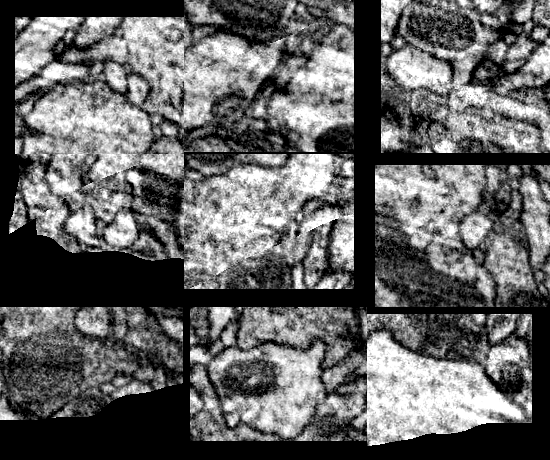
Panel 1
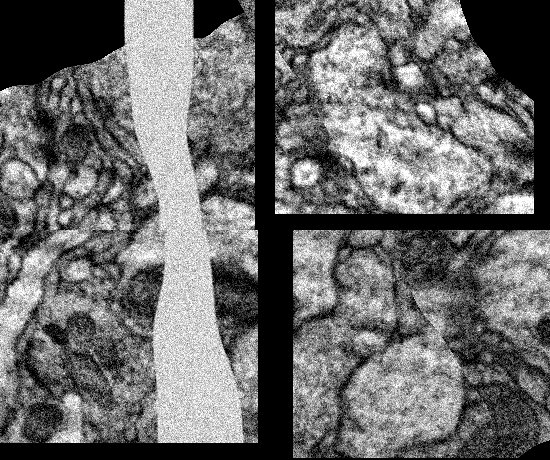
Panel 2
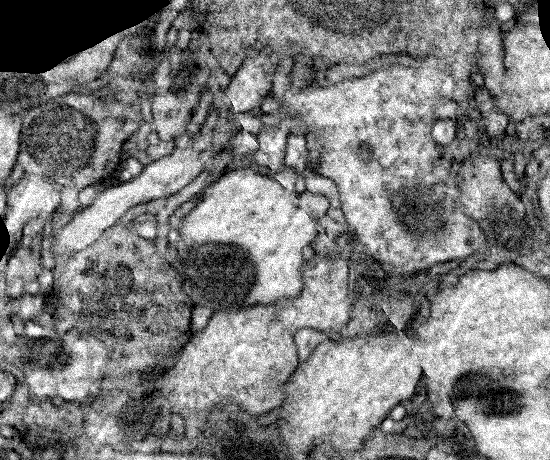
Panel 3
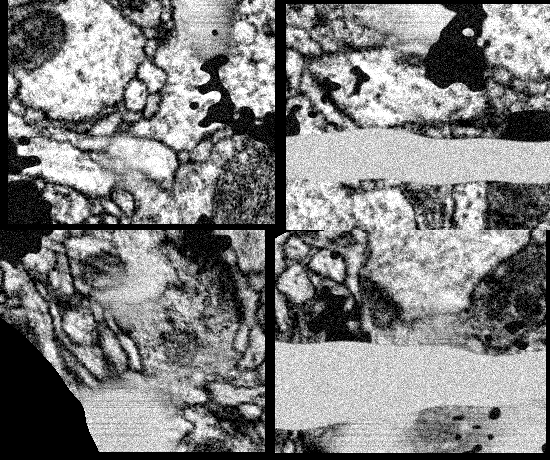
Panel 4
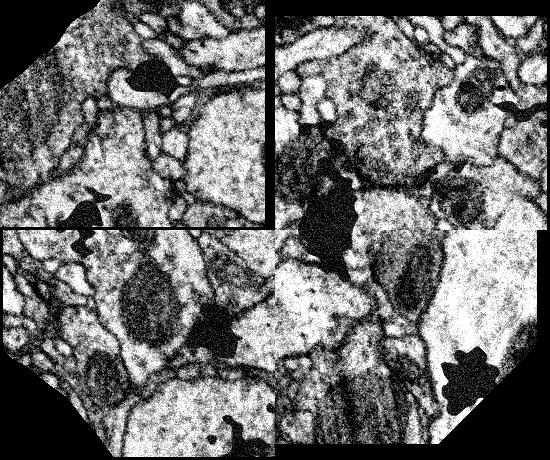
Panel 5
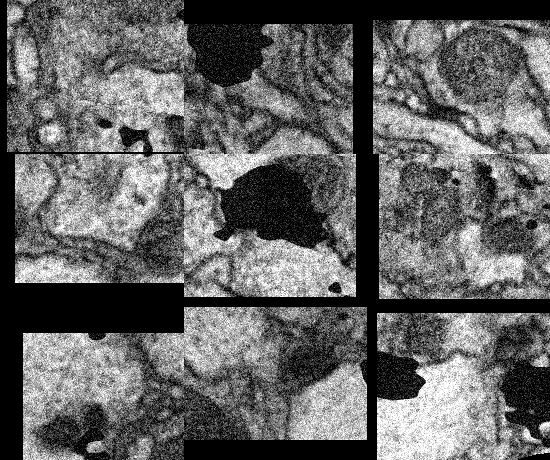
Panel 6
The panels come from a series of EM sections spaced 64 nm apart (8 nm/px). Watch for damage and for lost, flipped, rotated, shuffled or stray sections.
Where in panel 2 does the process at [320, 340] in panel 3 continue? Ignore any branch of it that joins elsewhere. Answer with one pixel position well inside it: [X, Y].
[368, 342]

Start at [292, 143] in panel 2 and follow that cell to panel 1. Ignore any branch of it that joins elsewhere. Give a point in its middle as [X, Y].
[116, 78]

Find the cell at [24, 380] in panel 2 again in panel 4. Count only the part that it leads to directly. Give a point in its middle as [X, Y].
[81, 324]

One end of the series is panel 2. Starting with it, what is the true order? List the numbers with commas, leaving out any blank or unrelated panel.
2, 6, 3, 5, 4, 1

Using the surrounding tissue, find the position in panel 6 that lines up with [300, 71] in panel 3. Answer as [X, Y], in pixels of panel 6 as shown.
[196, 79]

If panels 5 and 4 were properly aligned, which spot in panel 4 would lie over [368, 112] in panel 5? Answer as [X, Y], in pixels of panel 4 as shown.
[203, 328]

